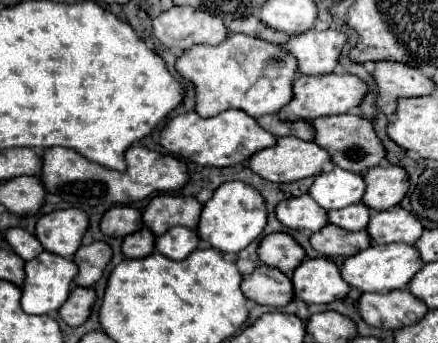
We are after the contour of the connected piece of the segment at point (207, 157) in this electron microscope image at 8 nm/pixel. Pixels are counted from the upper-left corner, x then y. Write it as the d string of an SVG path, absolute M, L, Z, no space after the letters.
M228 109L210 119L202 119L196 113L176 115L160 131L160 145L166 151L182 159L188 159L192 163L198 163L202 167L228 167L228 165L244 163L250 155L274 143L276 143L276 137L264 131L256 123L256 119L252 119L242 109Z

